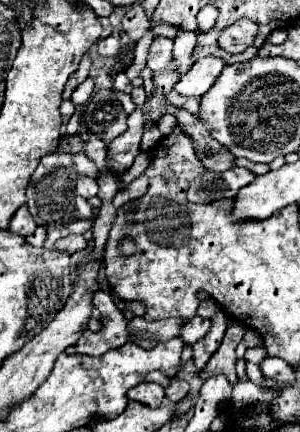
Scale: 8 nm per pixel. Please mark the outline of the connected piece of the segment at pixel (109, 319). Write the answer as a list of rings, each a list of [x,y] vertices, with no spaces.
[[[92,292],[92,304],[100,310],[102,314],[102,324],[104,324],[104,332],[92,334],[92,332],[84,332],[80,336],[80,346],[100,346],[100,342],[104,342],[104,348],[78,348],[80,354],[88,354],[88,356],[100,356],[112,348],[118,348],[122,344],[128,342],[128,332],[124,328],[124,316],[122,312],[114,306],[112,298],[108,292]]]

